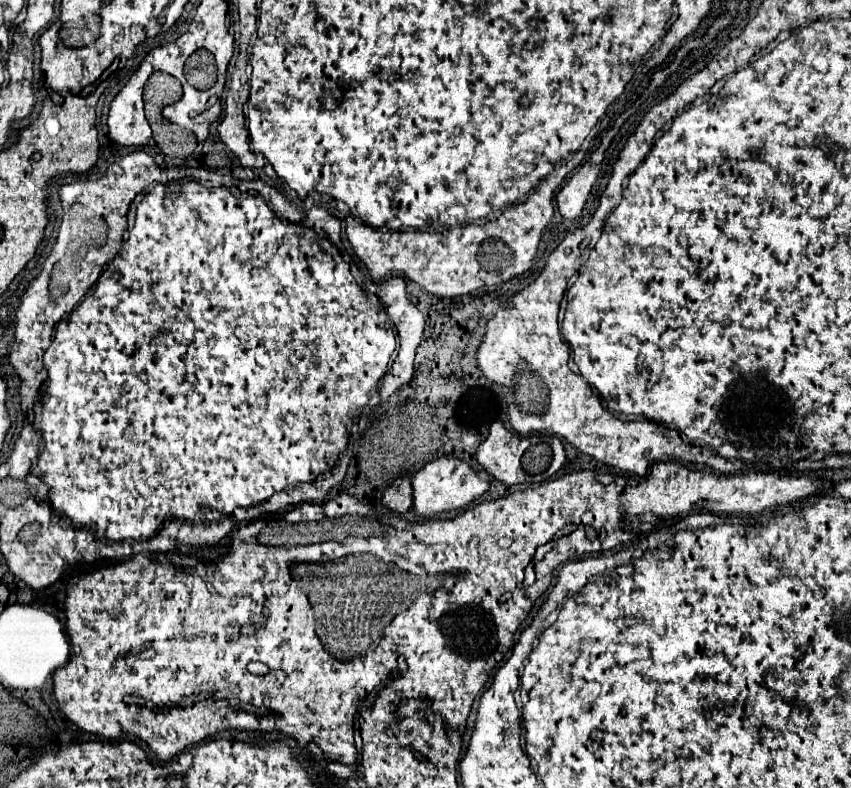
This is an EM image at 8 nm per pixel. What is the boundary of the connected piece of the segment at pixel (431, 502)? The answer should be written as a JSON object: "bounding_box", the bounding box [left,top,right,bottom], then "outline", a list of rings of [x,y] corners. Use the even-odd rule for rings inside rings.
{"bounding_box":[413,456,489,520],"outline":[[[441,456],[427,462],[419,472],[413,474],[413,510],[421,520],[443,516],[451,510],[463,510],[473,500],[489,490],[489,480],[483,480],[465,460],[457,456]]]}

